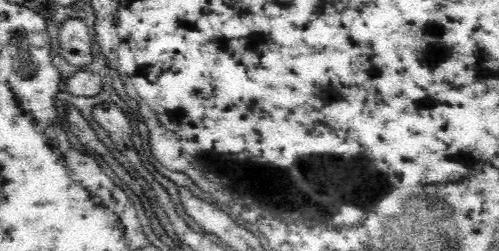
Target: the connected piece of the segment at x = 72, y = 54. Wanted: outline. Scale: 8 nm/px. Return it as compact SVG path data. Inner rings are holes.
M66 19L59 28L59 34L58 52L68 64L81 67L92 61L94 40L81 19Z

